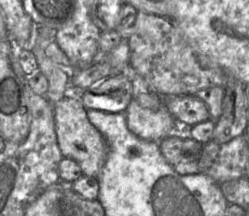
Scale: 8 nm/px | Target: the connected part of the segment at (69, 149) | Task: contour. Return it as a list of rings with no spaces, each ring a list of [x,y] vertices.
[[[74,90],[53,105],[55,131],[63,157],[75,160],[85,176],[98,177],[106,160],[108,147],[102,134],[91,124],[86,109]]]

